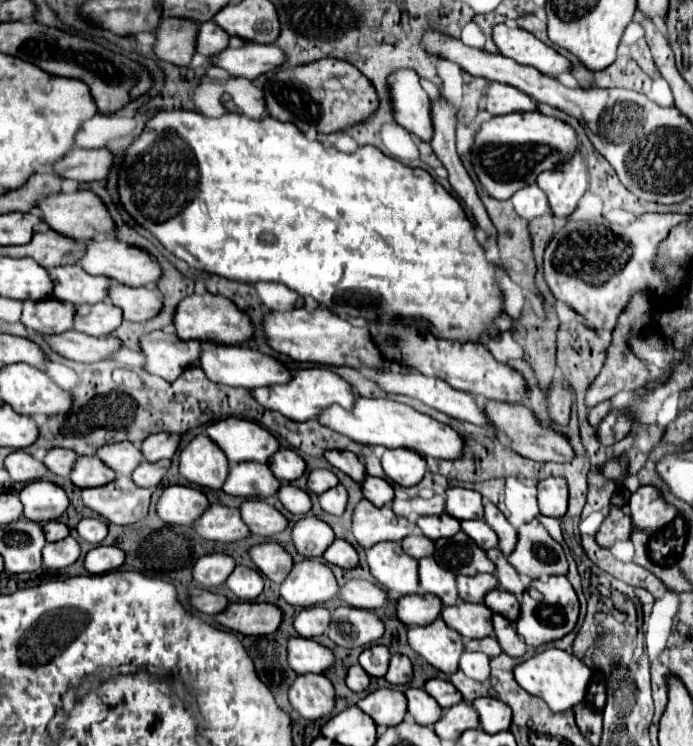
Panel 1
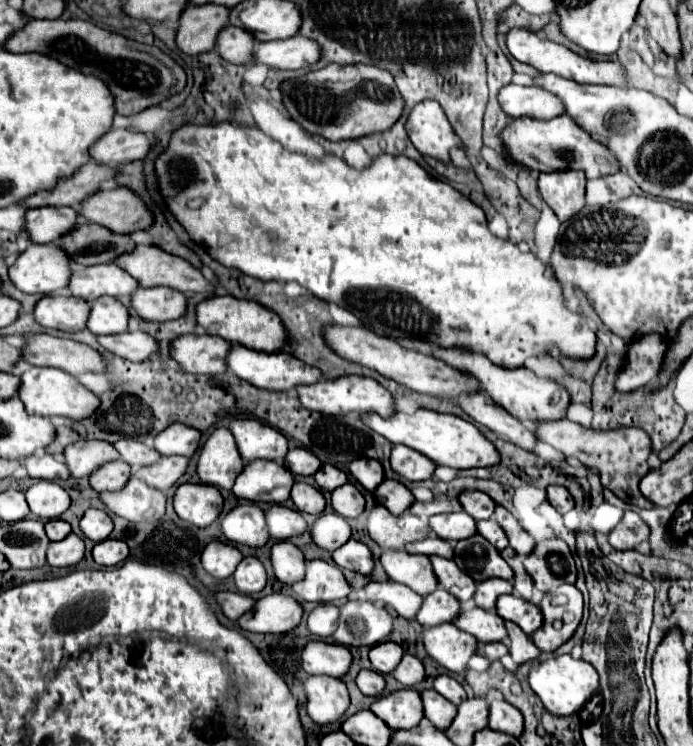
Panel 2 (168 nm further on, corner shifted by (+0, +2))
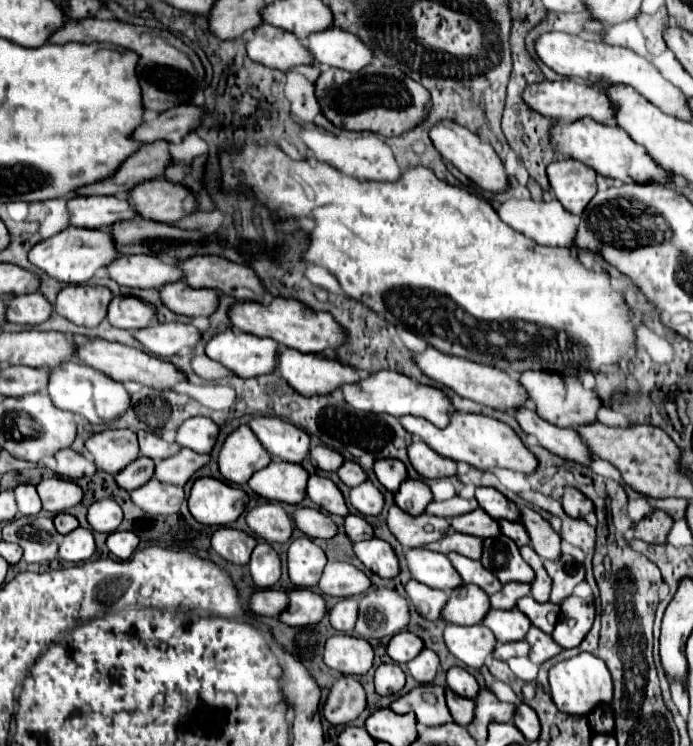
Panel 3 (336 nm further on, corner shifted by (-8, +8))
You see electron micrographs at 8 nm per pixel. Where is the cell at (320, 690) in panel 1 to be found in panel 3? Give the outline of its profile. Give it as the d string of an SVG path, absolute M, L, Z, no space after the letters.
M342 676L332 684L322 714L330 724L338 726L356 720L364 708L366 694L362 684L352 676Z

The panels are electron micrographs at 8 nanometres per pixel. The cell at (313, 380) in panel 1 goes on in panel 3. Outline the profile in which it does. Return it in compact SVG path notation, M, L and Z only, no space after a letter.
M376 372L370 374L366 378L362 378L360 382L354 384L346 384L340 386L340 392L344 394L344 400L348 404L352 404L352 408L362 410L362 412L376 412L376 414L390 414L390 416L420 416L430 420L432 424L436 424L438 428L444 428L444 424L448 424L448 414L452 408L450 400L432 386L424 386L424 384L414 384L408 376L398 374L398 372Z

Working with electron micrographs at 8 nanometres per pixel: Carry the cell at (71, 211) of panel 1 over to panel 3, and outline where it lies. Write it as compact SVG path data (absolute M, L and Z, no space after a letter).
M152 178L132 188L130 206L140 218L172 224L192 214L196 200L184 186L166 182L162 178Z

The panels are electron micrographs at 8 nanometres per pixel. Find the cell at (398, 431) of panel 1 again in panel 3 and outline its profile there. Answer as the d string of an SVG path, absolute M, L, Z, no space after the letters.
M452 412L446 428L436 428L428 420L414 418L414 416L402 416L400 424L406 432L420 436L420 440L426 442L440 456L446 456L456 462L458 460L466 462L474 468L486 470L486 468L498 466L498 468L510 468L510 470L528 474L528 472L534 472L536 464L538 464L534 454L522 444L522 440L516 436L516 432L510 426L506 426L504 422L498 422L494 418L488 418L488 416Z

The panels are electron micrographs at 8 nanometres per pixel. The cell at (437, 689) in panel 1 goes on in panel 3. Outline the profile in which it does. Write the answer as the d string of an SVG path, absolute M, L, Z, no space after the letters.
M458 666L448 670L448 688L452 688L456 694L460 694L464 698L476 698L478 690L480 690L476 678Z

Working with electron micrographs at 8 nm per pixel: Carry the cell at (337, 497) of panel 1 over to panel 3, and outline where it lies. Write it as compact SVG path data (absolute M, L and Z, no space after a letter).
M366 480L360 486L350 488L350 504L362 516L376 516L384 508L384 496L370 480Z

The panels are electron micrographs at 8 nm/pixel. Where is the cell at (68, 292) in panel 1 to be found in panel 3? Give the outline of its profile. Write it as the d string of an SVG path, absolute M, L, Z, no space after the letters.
M120 256L106 266L106 276L128 288L158 288L168 282L178 282L182 278L182 272L176 264L164 264L154 256Z

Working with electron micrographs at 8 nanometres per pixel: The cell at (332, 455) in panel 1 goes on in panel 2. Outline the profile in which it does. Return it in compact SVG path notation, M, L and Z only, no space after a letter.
M368 458L350 462L350 472L368 492L374 492L380 486L380 482L384 482L384 478L386 478L382 464L376 460L368 460Z

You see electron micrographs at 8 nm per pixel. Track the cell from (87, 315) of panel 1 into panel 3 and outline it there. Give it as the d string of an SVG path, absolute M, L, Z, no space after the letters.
M114 296L106 316L106 320L114 328L124 330L146 328L152 322L152 318L156 318L156 310L148 302L142 302L134 296Z

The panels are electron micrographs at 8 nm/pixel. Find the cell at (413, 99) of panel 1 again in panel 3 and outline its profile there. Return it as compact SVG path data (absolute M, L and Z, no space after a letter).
M440 120L430 128L430 140L432 140L434 148L442 154L444 160L450 160L462 174L466 174L480 188L484 188L488 192L506 190L508 182L506 182L506 172L504 172L502 160L492 150L492 146L488 142L484 142L478 134L456 124L456 120Z

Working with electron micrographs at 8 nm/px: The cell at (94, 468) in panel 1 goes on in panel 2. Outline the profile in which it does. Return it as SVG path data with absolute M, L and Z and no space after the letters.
M122 460L108 462L90 476L90 484L96 492L118 492L126 486L128 480L130 480L130 466Z

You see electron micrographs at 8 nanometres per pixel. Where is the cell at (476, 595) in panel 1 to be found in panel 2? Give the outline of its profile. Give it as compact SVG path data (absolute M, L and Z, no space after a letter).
M502 578L484 580L478 584L478 590L474 594L474 604L482 610L494 610L498 596L512 594L512 592L514 592L514 586L508 580L502 580Z

